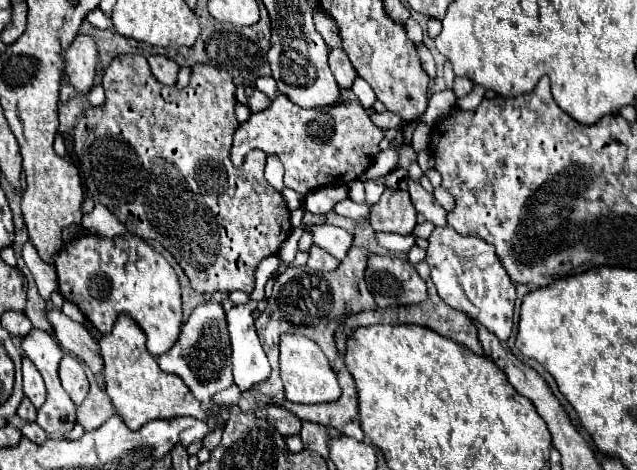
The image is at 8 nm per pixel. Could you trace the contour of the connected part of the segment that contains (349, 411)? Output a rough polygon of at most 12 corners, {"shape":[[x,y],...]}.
{"shape":[[341,368],[341,398],[325,404],[281,404],[301,420],[333,426],[363,440],[357,390],[347,368]]}

